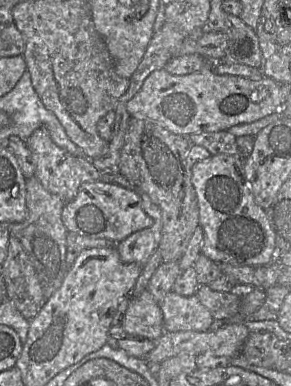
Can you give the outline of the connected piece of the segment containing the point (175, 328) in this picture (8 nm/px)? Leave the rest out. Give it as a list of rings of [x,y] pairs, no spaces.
[[[170,291],[159,302],[159,306],[164,317],[164,330],[167,332],[206,332],[214,321],[196,294],[182,296]]]

